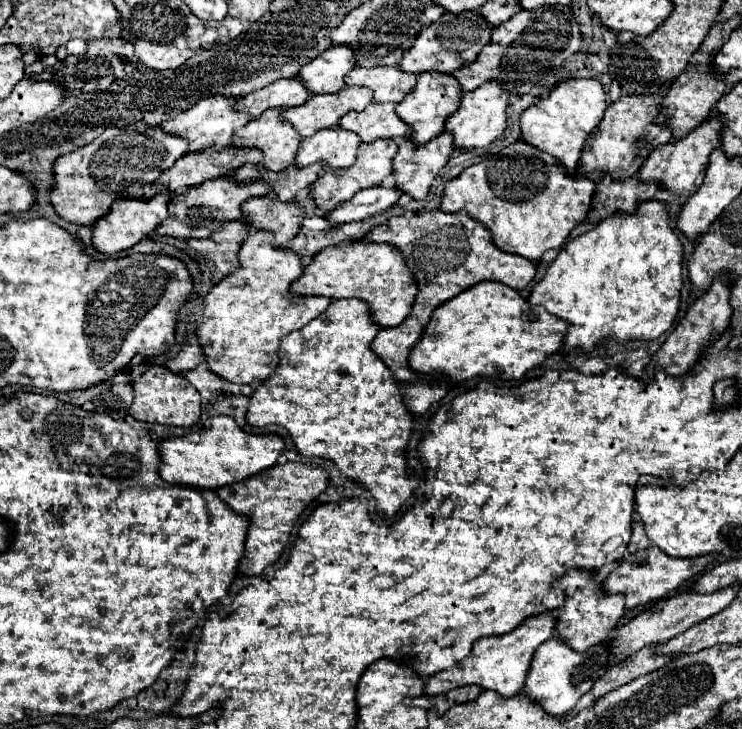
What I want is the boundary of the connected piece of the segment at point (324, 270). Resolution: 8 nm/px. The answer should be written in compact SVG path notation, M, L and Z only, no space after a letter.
M366 239L344 241L334 247L326 247L314 255L304 275L292 283L294 295L326 295L332 299L358 297L370 301L372 319L380 327L400 325L412 311L414 297L418 295L418 283L410 273L400 249L386 243L372 243Z

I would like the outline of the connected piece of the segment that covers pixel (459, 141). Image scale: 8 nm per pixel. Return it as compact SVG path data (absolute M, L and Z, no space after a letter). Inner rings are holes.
M486 81L478 89L464 93L458 111L446 121L446 129L454 133L454 145L462 149L472 149L488 147L492 141L496 141L506 129L506 107L510 97L512 93L504 89L500 81Z

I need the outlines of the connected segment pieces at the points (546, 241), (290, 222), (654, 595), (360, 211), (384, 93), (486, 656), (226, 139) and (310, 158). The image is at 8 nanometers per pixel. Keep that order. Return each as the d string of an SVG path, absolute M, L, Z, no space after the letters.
M516 141L514 145L504 147L496 155L490 155L482 163L466 167L456 179L450 179L446 183L440 209L448 213L466 209L474 219L482 221L492 231L494 243L498 249L538 261L546 251L560 249L566 237L570 235L570 231L586 219L592 207L594 189L596 189L596 183L592 179L572 177L566 173L564 165L556 157L532 147L526 141Z
M274 191L264 197L254 197L246 201L242 205L242 211L252 227L276 233L276 247L290 243L298 235L302 219L306 217L298 203L282 203L278 201L278 195Z
M658 547L640 549L640 551L632 553L628 559L622 559L622 565L606 577L604 591L626 595L626 607L628 609L638 607L638 605L646 605L650 601L658 601L658 599L668 597L672 591L678 591L678 587L684 585L686 581L698 577L706 569L708 561L714 563L716 557L710 555L710 559L708 559L706 555L702 555L702 557L692 557L692 559L686 559L686 561L678 561L678 559L662 553L662 549L658 549Z
M368 187L358 191L350 201L338 205L328 213L328 219L334 225L344 225L352 221L364 221L376 213L382 213L398 203L402 197L402 189L396 187Z
M356 67L348 77L346 85L364 85L374 91L374 101L378 103L400 103L408 93L412 93L418 75L394 67Z
M552 611L528 617L522 625L518 625L518 629L502 635L502 637L482 637L474 643L472 647L472 657L466 657L460 661L460 665L434 673L428 681L426 681L426 695L440 695L440 693L448 693L454 687L462 687L462 685L482 685L484 689L494 689L496 693L500 693L502 697L514 697L524 689L530 665L532 665L532 657L534 651L548 639L552 639L556 633L556 617Z
M212 95L212 97L200 99L194 107L182 111L176 119L160 123L160 127L166 133L180 135L180 137L188 139L188 143L190 143L188 151L200 151L200 149L206 149L206 147L214 147L216 151L220 151L220 149L230 147L234 129L240 129L242 125L250 123L250 115L236 111L234 105L236 105L236 97L218 97L218 95Z
M330 127L318 131L314 137L306 137L298 149L296 165L306 167L316 161L324 161L326 165L340 169L350 167L356 161L356 149L360 145L360 137L342 127Z

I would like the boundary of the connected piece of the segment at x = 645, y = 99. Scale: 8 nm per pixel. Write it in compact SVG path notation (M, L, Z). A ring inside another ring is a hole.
M622 95L616 103L612 103L606 109L604 119L590 133L580 157L580 169L608 171L614 179L634 177L652 149L672 141L670 127L666 127L664 123L654 123L658 113L660 113L658 95Z

